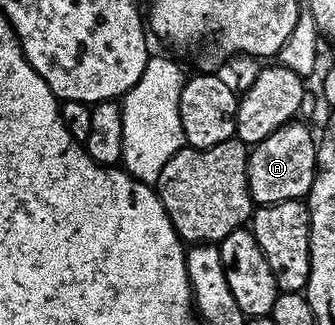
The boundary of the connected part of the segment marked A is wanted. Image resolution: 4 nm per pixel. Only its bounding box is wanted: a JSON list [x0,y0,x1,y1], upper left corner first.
[248,122,317,205]

